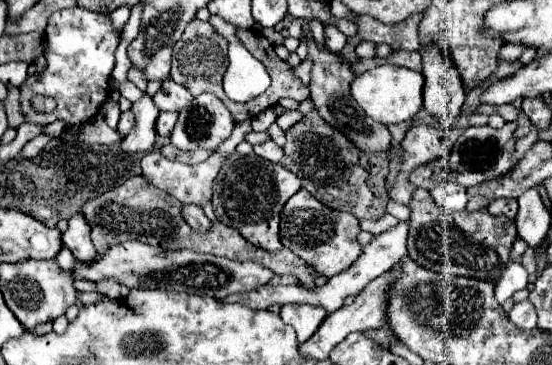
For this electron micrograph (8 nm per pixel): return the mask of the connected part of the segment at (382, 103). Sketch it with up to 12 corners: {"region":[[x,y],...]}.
{"region":[[386,63],[356,75],[350,93],[392,125],[422,107],[422,73]]}

